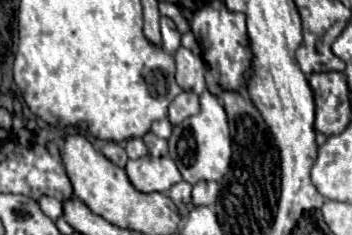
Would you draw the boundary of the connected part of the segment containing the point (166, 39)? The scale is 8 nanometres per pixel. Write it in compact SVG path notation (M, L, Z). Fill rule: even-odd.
M162 16L160 26L162 26L162 48L176 52L176 48L180 48L180 32L176 30L176 24L170 18Z

